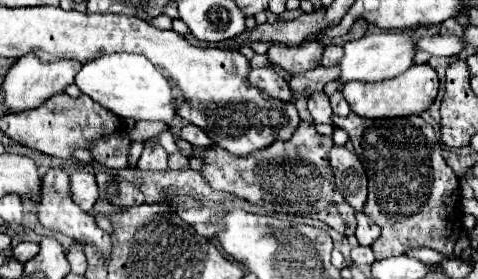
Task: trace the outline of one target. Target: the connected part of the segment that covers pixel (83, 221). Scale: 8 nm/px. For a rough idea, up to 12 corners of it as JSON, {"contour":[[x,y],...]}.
{"contour":[[63,168],[43,176],[37,218],[45,228],[111,250],[109,234],[73,202]]}

